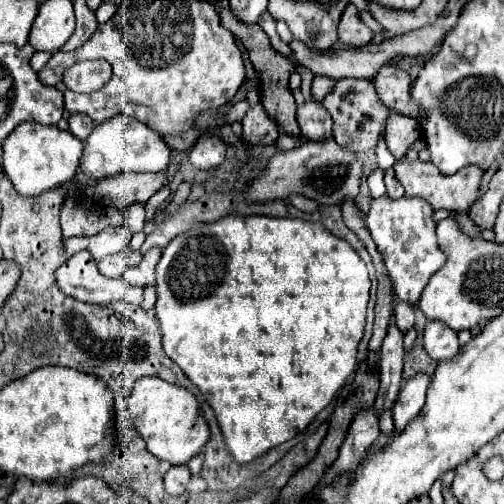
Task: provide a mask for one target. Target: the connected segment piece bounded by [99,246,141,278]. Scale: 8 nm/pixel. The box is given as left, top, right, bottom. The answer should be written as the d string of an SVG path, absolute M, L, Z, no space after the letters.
M127 246L125 250L121 250L117 254L109 254L103 260L99 260L99 272L107 278L119 278L127 266L139 264L139 260L141 260L141 252L135 252Z

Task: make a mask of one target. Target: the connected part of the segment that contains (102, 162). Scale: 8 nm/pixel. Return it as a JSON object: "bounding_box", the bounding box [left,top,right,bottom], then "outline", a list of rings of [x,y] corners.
{"bounding_box":[79,114,169,180],"outline":[[[117,114],[111,120],[105,120],[97,124],[91,134],[85,140],[85,150],[79,160],[79,168],[83,174],[87,174],[93,180],[113,178],[121,172],[165,172],[169,164],[169,146],[165,140],[153,132],[151,128],[145,128],[139,120]]]}

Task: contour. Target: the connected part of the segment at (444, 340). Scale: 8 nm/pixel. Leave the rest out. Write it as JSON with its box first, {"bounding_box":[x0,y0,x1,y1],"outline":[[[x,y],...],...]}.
{"bounding_box":[423,320,459,360],"outline":[[[431,320],[425,326],[423,346],[429,352],[429,356],[433,356],[433,360],[449,360],[459,352],[457,332],[449,328],[443,320]]]}

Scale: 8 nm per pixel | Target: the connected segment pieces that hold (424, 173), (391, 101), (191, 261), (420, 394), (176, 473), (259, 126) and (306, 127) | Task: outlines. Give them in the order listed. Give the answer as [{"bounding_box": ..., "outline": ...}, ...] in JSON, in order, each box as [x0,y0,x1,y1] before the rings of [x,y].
[{"bounding_box":[393,158,485,212],"outline":[[[407,158],[395,160],[393,170],[395,170],[397,180],[405,188],[405,196],[419,196],[419,198],[427,200],[435,210],[447,208],[447,210],[461,210],[461,212],[471,208],[469,204],[473,204],[477,200],[479,190],[481,190],[481,178],[485,174],[485,170],[481,166],[465,166],[459,172],[445,176],[439,172],[439,168],[433,162],[423,162],[423,160],[409,162]]]},{"bounding_box":[373,66,423,120],"outline":[[[383,66],[373,80],[373,86],[381,98],[381,102],[403,116],[411,116],[415,120],[423,120],[423,108],[411,98],[411,78],[397,66]]]},{"bounding_box":[155,212,371,462],"outline":[[[231,212],[229,216],[217,222],[193,226],[187,232],[173,238],[169,246],[165,246],[163,256],[157,264],[155,288],[157,288],[155,312],[163,330],[163,350],[185,372],[185,376],[203,392],[225,434],[225,444],[237,462],[251,462],[253,458],[263,456],[267,450],[303,432],[311,424],[311,420],[335,398],[335,394],[343,388],[345,380],[357,368],[357,346],[365,328],[365,312],[367,312],[371,282],[367,266],[359,258],[359,254],[345,240],[333,236],[321,222],[307,222],[301,218],[239,216]]]},{"bounding_box":[393,374,429,432],"outline":[[[417,374],[401,388],[397,404],[393,406],[393,422],[397,432],[403,432],[409,420],[413,420],[421,412],[425,404],[427,386],[429,386],[429,378],[425,374]]]},{"bounding_box":[165,466,191,496],"outline":[[[171,466],[165,472],[165,490],[171,496],[181,496],[185,492],[189,480],[191,480],[191,472],[187,466]]]},{"bounding_box":[241,104,279,146],"outline":[[[261,104],[249,106],[241,124],[243,124],[243,138],[249,140],[249,144],[259,144],[259,146],[275,144],[279,136],[279,128],[275,120],[269,118],[269,114]]]},{"bounding_box":[297,100,333,140],"outline":[[[309,100],[297,106],[297,122],[301,128],[301,134],[307,140],[327,140],[331,138],[331,126],[333,120],[329,112],[323,108],[321,102]]]}]

